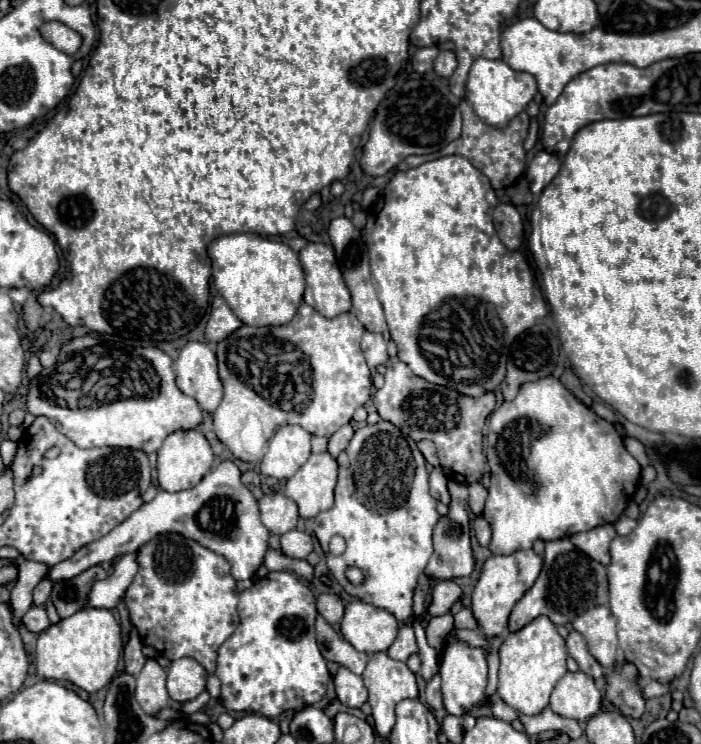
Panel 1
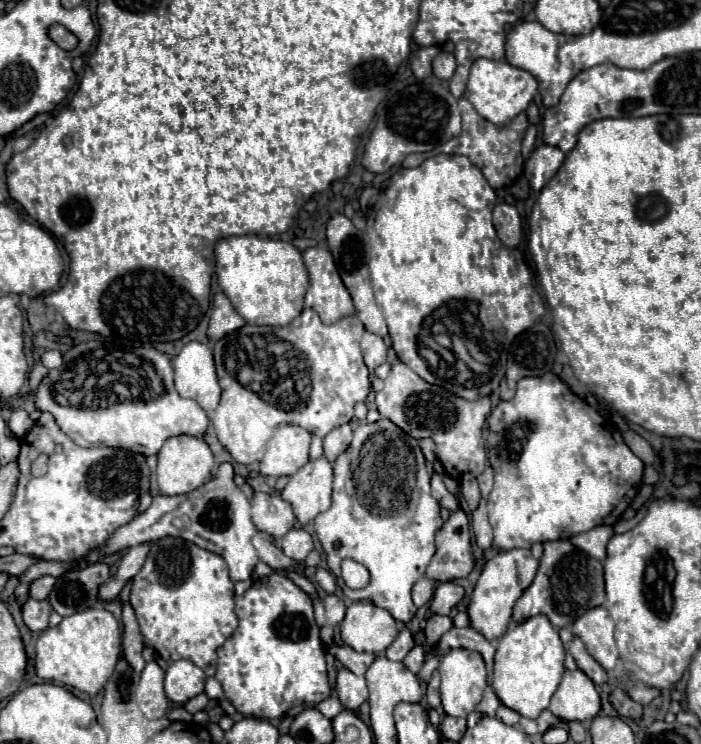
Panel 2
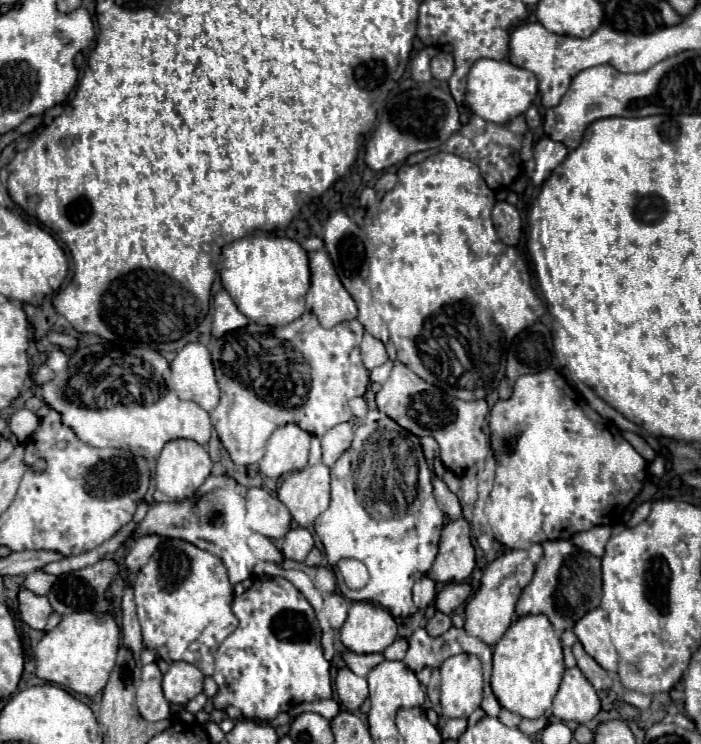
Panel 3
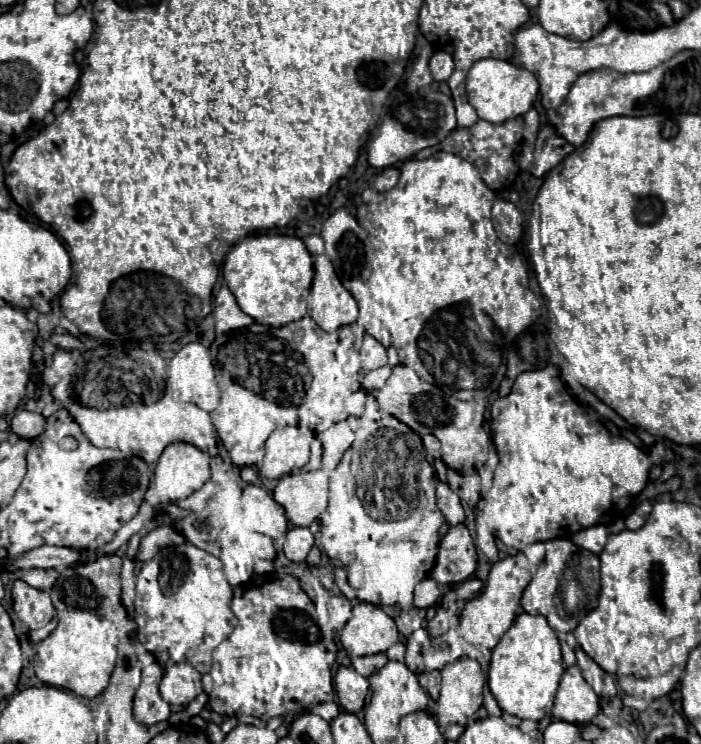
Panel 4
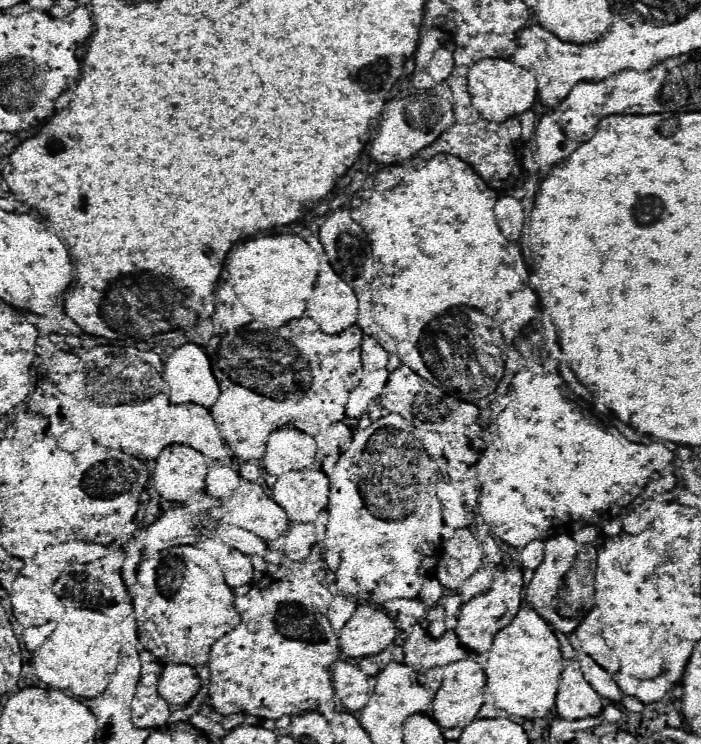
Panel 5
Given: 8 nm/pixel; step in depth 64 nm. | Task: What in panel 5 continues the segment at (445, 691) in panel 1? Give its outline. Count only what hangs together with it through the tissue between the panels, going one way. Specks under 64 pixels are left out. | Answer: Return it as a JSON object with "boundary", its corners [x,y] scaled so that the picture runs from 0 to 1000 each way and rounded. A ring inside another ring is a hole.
{"boundary":[[[662,884],[642,895],[633,895],[631,911],[633,911],[631,922],[619,933],[616,962],[628,973],[628,978],[662,978],[685,957],[690,946],[690,938],[688,938],[688,930],[693,922],[690,901],[673,884]]]}

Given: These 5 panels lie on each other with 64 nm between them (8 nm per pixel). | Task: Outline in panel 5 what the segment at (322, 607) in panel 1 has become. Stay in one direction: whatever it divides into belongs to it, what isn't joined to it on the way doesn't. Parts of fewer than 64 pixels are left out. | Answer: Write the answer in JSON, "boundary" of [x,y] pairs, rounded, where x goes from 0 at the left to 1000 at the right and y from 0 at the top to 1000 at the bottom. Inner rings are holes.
{"boundary":[[[476,801],[476,806],[474,806],[474,815],[471,815],[471,820],[468,820],[468,833],[474,836],[474,841],[476,844],[488,844],[499,831],[502,831],[502,823],[508,820],[508,812],[505,809],[499,809],[496,804],[491,804],[491,801]]]}

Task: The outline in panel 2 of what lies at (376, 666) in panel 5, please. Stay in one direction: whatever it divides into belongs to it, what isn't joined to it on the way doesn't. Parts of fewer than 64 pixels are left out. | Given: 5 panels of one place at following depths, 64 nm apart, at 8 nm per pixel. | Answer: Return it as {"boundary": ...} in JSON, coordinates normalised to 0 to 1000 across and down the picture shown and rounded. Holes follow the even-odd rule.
{"boundary":[[[474,868],[474,879],[496,898],[502,901],[508,909],[519,909],[525,895],[531,892],[531,887],[536,887],[534,879],[522,879],[522,876],[505,876],[499,868]]]}

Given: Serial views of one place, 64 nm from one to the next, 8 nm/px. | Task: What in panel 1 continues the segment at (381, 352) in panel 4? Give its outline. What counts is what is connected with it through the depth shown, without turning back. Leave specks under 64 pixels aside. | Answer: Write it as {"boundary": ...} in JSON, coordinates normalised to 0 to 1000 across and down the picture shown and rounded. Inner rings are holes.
{"boundary":[[[519,446],[516,452],[516,473],[522,481],[522,489],[528,495],[536,495],[542,489],[551,489],[553,476],[551,476],[551,460],[545,454],[545,449],[534,449],[534,446]]]}

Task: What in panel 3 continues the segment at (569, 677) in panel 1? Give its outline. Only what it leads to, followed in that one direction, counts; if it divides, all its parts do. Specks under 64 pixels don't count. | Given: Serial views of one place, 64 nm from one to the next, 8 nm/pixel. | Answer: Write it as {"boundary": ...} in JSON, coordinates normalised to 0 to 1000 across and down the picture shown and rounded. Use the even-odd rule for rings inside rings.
{"boundary":[[[825,898],[805,903],[796,933],[790,935],[787,960],[802,970],[833,973],[856,957],[856,941],[845,919]]]}

